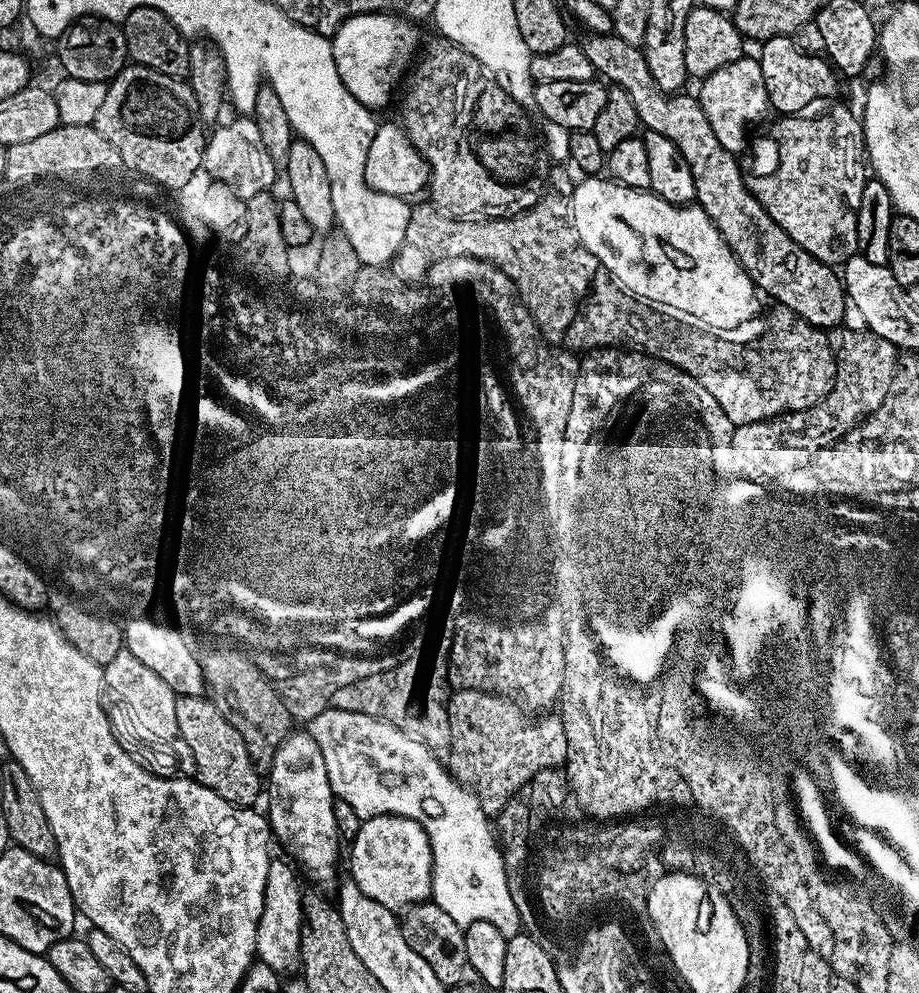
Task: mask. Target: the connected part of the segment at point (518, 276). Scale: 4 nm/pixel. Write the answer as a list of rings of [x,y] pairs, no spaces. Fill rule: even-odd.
[[[560,180],[556,189],[545,191],[529,212],[507,218],[484,218],[479,222],[446,216],[428,202],[416,204],[411,209],[409,226],[394,259],[395,266],[400,267],[399,279],[404,282],[423,281],[432,265],[446,258],[473,256],[488,260],[511,278],[521,301],[545,333],[567,332],[591,289],[592,280],[598,275],[594,254],[586,250],[570,223],[573,187],[573,181]]]

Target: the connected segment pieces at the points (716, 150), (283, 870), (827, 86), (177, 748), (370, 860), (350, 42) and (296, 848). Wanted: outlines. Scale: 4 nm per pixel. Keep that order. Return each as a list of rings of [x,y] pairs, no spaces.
[[[588,34],[585,37],[585,40],[582,40],[582,47],[586,58],[590,58],[597,73],[609,85],[626,90],[626,94],[630,94],[630,102],[634,102],[634,110],[638,110],[641,125],[647,131],[662,134],[662,138],[670,138],[670,142],[674,142],[674,146],[682,150],[682,158],[686,158],[687,164],[690,165],[690,174],[694,174],[695,203],[712,219],[714,226],[736,255],[737,262],[747,270],[748,277],[757,289],[765,297],[773,298],[775,303],[780,304],[791,315],[799,316],[816,328],[827,330],[843,325],[846,293],[837,269],[833,265],[823,264],[818,258],[802,250],[802,246],[798,246],[798,242],[794,242],[790,234],[786,234],[786,230],[782,230],[782,226],[778,226],[778,222],[774,222],[774,218],[766,214],[766,210],[756,201],[754,194],[750,194],[746,186],[741,161],[733,152],[726,150],[726,146],[722,146],[718,138],[714,138],[714,130],[710,127],[706,114],[702,114],[699,99],[695,95],[662,92],[658,82],[654,82],[654,77],[650,75],[650,66],[646,66],[646,58],[637,45],[622,42],[622,38],[614,34]]]
[[[280,858],[272,860],[270,870],[267,871],[263,912],[256,926],[257,959],[279,974],[285,974],[299,963],[304,921],[304,890],[303,887],[300,888],[300,882],[294,872],[295,867],[290,862],[289,864]]]
[[[775,36],[759,45],[758,59],[766,81],[768,103],[780,114],[800,114],[815,100],[831,101],[836,92],[837,73],[823,55],[811,56],[795,44],[792,36]]]
[[[126,650],[118,653],[117,657],[104,666],[103,669],[103,695],[106,697],[106,711],[108,713],[108,720],[112,723],[112,730],[117,737],[124,742],[133,740],[136,744],[153,744],[156,748],[165,748],[166,751],[172,752],[177,766],[181,768],[177,769],[181,773],[191,773],[196,766],[194,754],[190,754],[190,746],[186,746],[186,742],[180,736],[178,718],[174,715],[177,695],[172,688],[166,686],[166,682],[162,682],[162,678],[158,678],[158,674],[154,674],[154,670],[149,670],[143,662],[138,662],[138,658],[134,658],[134,654],[130,654]]]
[[[375,816],[363,821],[358,838],[351,841],[351,879],[364,894],[382,902],[382,906],[393,910],[409,907],[410,899],[424,902],[432,894],[432,854],[428,836],[418,822],[405,816]]]
[[[363,12],[340,23],[340,28],[330,38],[334,66],[338,70],[338,78],[342,78],[346,90],[350,90],[350,94],[354,94],[354,98],[358,98],[358,102],[362,102],[373,110],[387,106],[392,91],[394,91],[394,96],[398,85],[405,79],[406,73],[413,67],[414,61],[417,59],[422,39],[420,40],[420,32],[416,28],[419,27],[413,21],[405,20],[402,16],[393,16],[387,12]]]
[[[311,731],[289,732],[288,737],[276,747],[267,772],[266,815],[275,839],[288,843],[289,850],[296,855],[295,863],[300,868],[304,867],[310,879],[320,884],[330,883],[336,876],[342,837],[334,818],[336,797],[332,795],[330,774],[326,774],[326,758],[322,758],[322,750],[318,750],[318,742],[314,742]]]

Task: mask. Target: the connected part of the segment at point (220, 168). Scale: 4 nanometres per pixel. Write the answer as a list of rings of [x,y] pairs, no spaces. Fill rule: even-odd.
[[[236,119],[240,120],[221,123],[215,129],[217,132],[207,137],[202,168],[205,173],[209,172],[212,180],[230,186],[241,198],[249,201],[259,192],[267,192],[273,187],[271,184],[276,180],[276,172],[278,176],[278,164],[270,158],[266,146],[262,144],[262,134],[258,134],[255,119]]]

